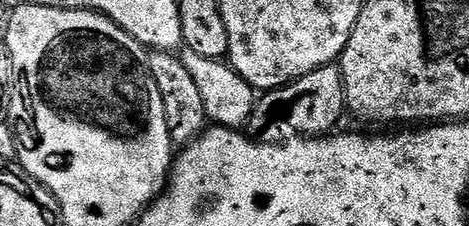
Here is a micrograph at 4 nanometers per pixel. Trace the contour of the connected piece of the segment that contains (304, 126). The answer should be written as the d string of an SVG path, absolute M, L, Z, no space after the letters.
M338 66L322 67L297 81L288 83L285 87L278 87L275 91L268 91L258 100L258 114L263 114L267 127L271 130L270 138L275 141L294 139L296 137L318 137L330 135L339 123L339 114L345 111L347 93L343 85L343 72Z

